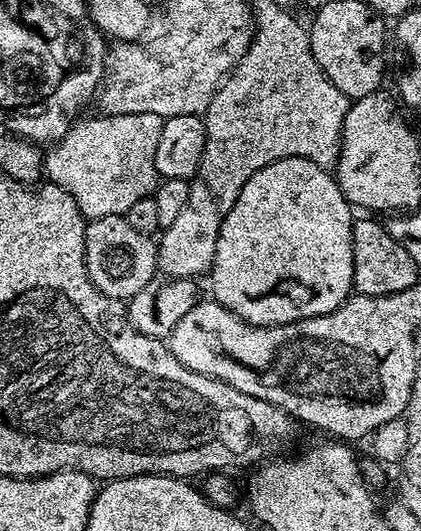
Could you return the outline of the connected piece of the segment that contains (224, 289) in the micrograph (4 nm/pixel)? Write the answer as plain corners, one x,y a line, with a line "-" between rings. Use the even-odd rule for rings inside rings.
286,157
274,160
266,169
258,169
242,185
234,209
226,213
220,226
218,249
210,272
211,298
254,327
286,325
334,313
354,291
352,212
354,207
335,178
314,161

